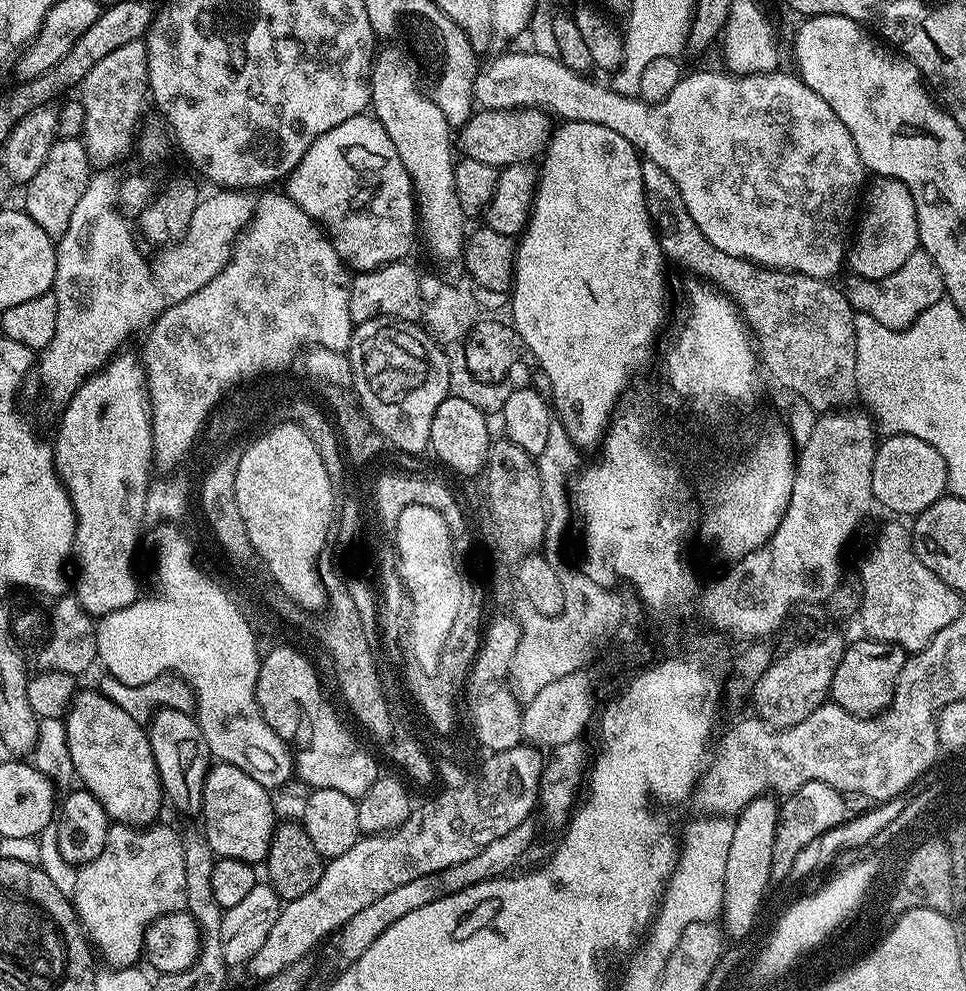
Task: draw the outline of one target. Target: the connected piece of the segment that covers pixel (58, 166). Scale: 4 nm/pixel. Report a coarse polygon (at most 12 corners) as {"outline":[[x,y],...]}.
{"outline":[[58,138],[23,211],[59,238],[94,169],[83,139]]}

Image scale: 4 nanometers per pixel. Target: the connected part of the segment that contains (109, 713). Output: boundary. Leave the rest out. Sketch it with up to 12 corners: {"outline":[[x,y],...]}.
{"outline":[[99,690],[63,721],[75,779],[109,821],[151,825],[145,725]]}

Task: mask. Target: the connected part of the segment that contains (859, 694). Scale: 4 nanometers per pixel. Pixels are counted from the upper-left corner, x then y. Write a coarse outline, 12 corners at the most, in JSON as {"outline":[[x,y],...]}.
{"outline":[[853,640],[831,703],[855,716],[892,707],[904,649]]}

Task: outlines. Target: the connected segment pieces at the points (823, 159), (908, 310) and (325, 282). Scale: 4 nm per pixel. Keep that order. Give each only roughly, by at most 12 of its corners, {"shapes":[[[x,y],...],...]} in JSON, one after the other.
{"shapes":[[[555,55],[481,109],[594,122],[718,250],[831,281],[866,169],[799,75],[692,72],[647,104]],[[918,250],[881,280],[846,288],[857,313],[887,328],[908,328],[944,283]],[[283,191],[144,340],[175,465],[232,380],[344,352],[350,272]]]}

